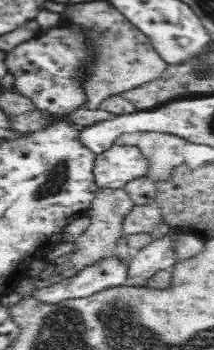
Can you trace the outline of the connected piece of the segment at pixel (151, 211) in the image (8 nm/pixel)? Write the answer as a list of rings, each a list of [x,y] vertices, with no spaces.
[[[155,201],[148,205],[134,205],[122,219],[124,236],[153,233],[154,238],[164,237],[172,227],[168,223],[164,224],[160,220],[161,216],[160,206]]]

